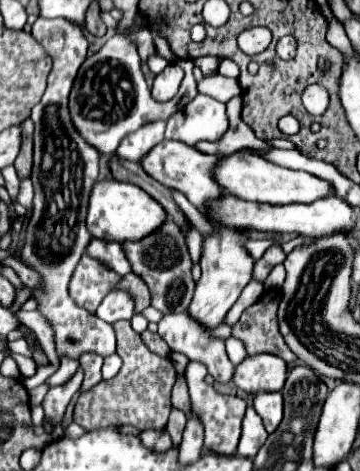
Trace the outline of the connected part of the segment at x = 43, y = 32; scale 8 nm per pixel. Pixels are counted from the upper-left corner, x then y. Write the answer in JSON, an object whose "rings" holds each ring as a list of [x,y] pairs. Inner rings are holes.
{"rings":[[[39,17],[33,25],[31,35],[49,51],[55,67],[49,75],[49,85],[43,99],[33,107],[31,119],[35,123],[35,157],[31,181],[35,187],[33,215],[27,223],[25,243],[21,249],[23,259],[27,259],[35,271],[43,275],[43,287],[33,293],[39,301],[39,311],[49,319],[55,329],[57,353],[79,359],[83,351],[93,351],[103,357],[116,352],[116,336],[113,327],[101,321],[97,315],[89,315],[85,309],[77,307],[69,297],[67,285],[73,275],[85,247],[89,245],[89,231],[85,227],[85,211],[89,203],[89,191],[99,175],[99,153],[73,131],[69,123],[67,97],[73,79],[87,57],[87,39],[81,27],[67,19],[45,19]],[[83,251],[83,253],[81,253]]]}

